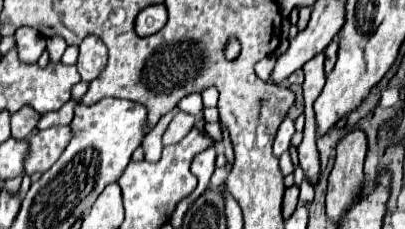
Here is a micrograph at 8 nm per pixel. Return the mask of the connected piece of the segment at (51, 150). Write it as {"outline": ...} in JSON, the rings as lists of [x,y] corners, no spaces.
{"outline":[[[51,127],[45,131],[33,131],[27,137],[29,153],[25,157],[25,175],[33,175],[35,171],[45,173],[57,159],[59,153],[67,147],[71,139],[69,127]]]}

